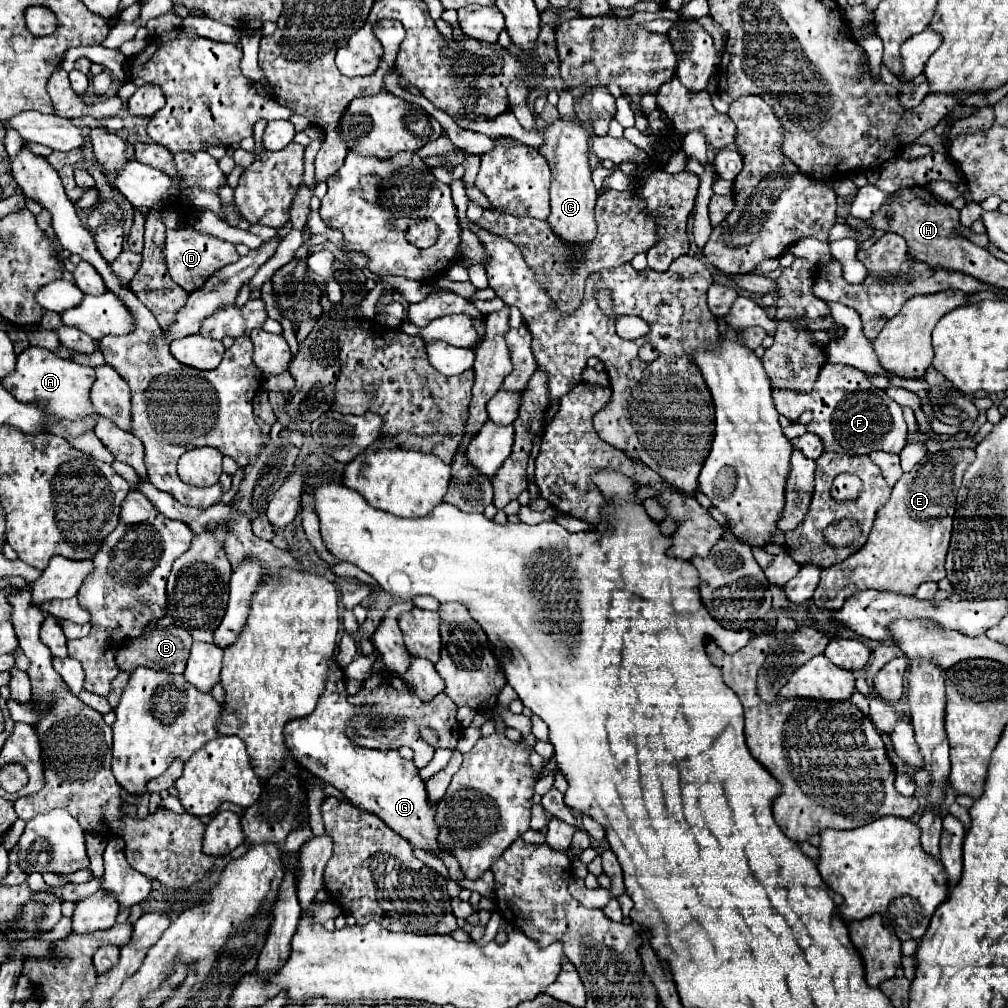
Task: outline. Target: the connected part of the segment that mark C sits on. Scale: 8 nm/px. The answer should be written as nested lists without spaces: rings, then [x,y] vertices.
[[[556,118],[550,122],[550,128],[540,132],[544,136],[544,146],[538,148],[540,154],[550,164],[552,170],[552,186],[550,186],[550,216],[548,224],[552,232],[558,234],[564,242],[572,244],[588,244],[596,236],[596,220],[594,220],[594,204],[598,192],[592,184],[592,168],[588,164],[588,148],[590,148],[590,134],[578,120],[564,120]]]

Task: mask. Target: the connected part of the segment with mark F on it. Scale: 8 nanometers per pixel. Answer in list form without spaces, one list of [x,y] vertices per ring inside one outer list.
[[[824,364],[810,392],[788,392],[772,386],[772,400],[776,410],[790,422],[798,422],[806,410],[812,412],[808,432],[820,436],[826,452],[870,454],[874,450],[882,450],[900,454],[906,446],[906,422],[902,408],[888,398],[884,390],[870,386],[868,376],[852,366]]]

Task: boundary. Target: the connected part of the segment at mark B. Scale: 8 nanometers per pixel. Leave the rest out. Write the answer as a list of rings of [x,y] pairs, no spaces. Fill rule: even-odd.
[[[166,626],[166,628],[154,628],[152,632],[134,638],[130,644],[126,644],[118,654],[116,654],[116,664],[120,670],[132,672],[138,666],[146,666],[152,670],[160,670],[160,672],[170,672],[170,674],[182,674],[188,654],[192,648],[192,636],[188,630],[180,628],[180,626]]]

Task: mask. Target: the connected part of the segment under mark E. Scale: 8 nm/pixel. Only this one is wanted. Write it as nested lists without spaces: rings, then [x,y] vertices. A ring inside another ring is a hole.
[[[970,448],[928,454],[908,474],[904,474],[892,488],[892,496],[888,504],[876,514],[876,522],[866,544],[856,554],[852,554],[852,558],[846,558],[844,562],[830,566],[828,570],[822,570],[822,578],[820,578],[822,602],[838,602],[838,610],[840,610],[840,606],[844,606],[844,602],[860,590],[890,590],[898,594],[914,594],[922,582],[940,582],[942,578],[946,578],[944,558],[952,534],[956,494],[962,476],[966,468],[972,464],[974,456],[976,456],[974,450]]]

